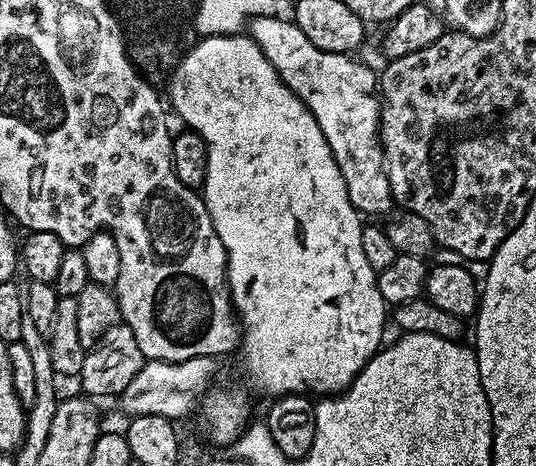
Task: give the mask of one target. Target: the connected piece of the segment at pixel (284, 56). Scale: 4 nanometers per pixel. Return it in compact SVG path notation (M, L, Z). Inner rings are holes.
M283 16L252 18L249 36L265 52L284 84L313 112L333 152L333 160L337 160L341 176L345 176L347 195L355 209L363 216L389 213L393 199L379 142L381 98L377 93L376 71L354 62L351 59L354 57L347 54L318 50L294 21L286 22Z

